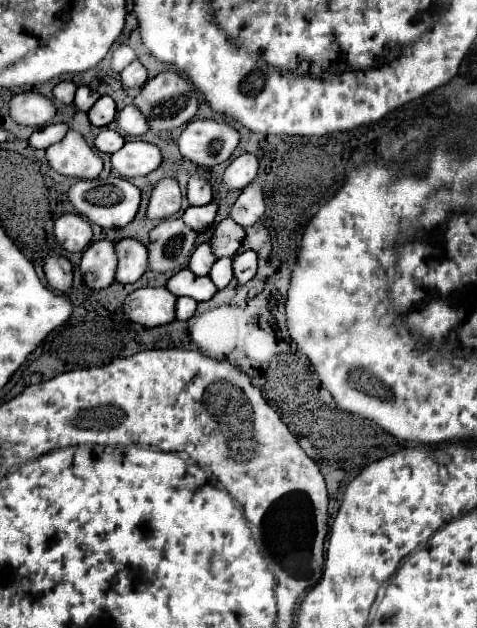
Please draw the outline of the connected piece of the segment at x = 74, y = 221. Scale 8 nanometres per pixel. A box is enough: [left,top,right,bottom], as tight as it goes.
[55,213,91,253]

